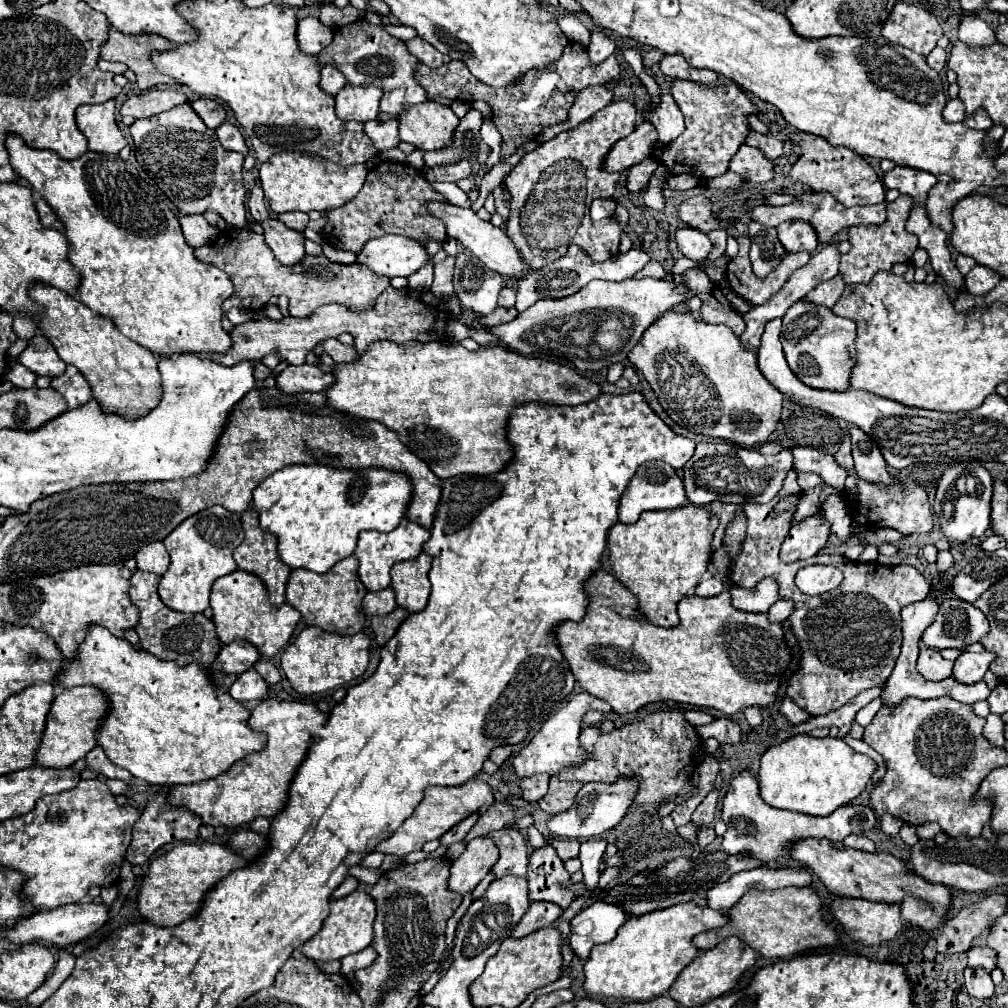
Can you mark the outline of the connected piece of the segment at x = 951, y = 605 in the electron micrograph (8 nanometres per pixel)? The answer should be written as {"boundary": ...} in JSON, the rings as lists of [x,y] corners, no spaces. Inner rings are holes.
{"boundary":[[[948,598],[940,606],[934,624],[924,630],[922,642],[932,650],[964,650],[966,644],[982,640],[988,630],[988,620],[978,608],[974,608],[970,602]]]}

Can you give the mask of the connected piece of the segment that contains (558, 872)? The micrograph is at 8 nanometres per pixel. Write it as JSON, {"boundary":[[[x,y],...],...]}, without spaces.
{"boundary":[[[552,846],[534,850],[528,864],[528,892],[530,900],[544,900],[568,908],[576,894],[586,890],[584,882],[572,884],[570,874],[564,870],[564,862],[558,858]]]}

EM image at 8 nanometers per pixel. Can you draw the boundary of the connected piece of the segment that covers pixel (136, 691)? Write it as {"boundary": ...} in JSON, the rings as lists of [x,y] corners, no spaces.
{"boundary":[[[102,626],[90,628],[86,640],[80,644],[78,658],[66,662],[64,670],[66,672],[58,676],[60,688],[92,684],[106,694],[110,710],[102,720],[102,728],[98,730],[98,746],[104,748],[106,756],[116,766],[130,770],[132,776],[148,784],[180,786],[210,780],[220,776],[224,770],[228,772],[230,766],[244,756],[266,748],[264,732],[256,732],[248,724],[250,710],[240,702],[232,700],[228,690],[216,688],[216,684],[212,684],[210,670],[200,664],[188,664],[182,668],[174,662],[162,662],[150,652],[136,650],[128,640],[112,636]]]}

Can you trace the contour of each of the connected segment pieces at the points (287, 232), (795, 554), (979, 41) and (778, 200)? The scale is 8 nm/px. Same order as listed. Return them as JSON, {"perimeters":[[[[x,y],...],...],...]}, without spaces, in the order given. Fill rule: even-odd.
{"perimeters":[[[[270,218],[260,226],[262,230],[276,230],[276,232],[264,232],[264,240],[268,248],[274,252],[276,260],[280,260],[284,266],[292,266],[302,260],[306,240],[302,232],[286,228],[278,218]]],[[[820,514],[804,518],[802,522],[794,524],[792,530],[788,532],[788,538],[784,540],[780,550],[780,558],[784,562],[812,558],[824,548],[830,534],[832,534],[830,522]]],[[[976,20],[960,22],[958,36],[968,46],[990,46],[996,42],[992,28],[986,22],[976,22]]],[[[768,194],[764,198],[764,204],[768,204],[768,206],[782,206],[782,204],[790,204],[794,200],[796,200],[796,196],[792,196],[792,194]]]]}

